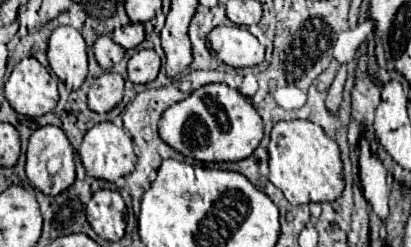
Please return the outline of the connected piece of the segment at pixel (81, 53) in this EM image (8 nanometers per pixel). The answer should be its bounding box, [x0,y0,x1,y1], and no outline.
[47,26,87,90]

